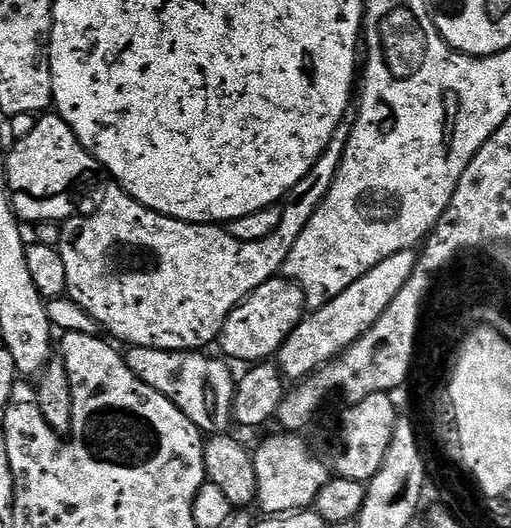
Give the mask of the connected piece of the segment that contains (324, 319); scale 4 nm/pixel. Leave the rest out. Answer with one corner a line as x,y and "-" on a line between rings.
416,250
400,251
395,253
395,257
387,257
387,261
379,261
379,265
363,273
355,285
347,285
339,297
327,301
327,305
317,311
309,311
275,356
275,362
286,380
304,379
318,367
336,359
363,333
378,326
383,319
383,309
387,309
387,305
395,301
399,289
407,285
407,277
411,277
417,264
417,256

